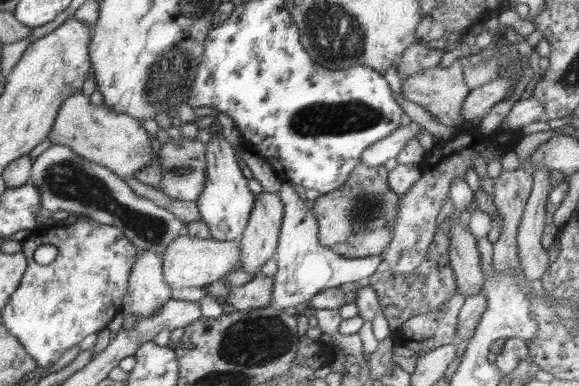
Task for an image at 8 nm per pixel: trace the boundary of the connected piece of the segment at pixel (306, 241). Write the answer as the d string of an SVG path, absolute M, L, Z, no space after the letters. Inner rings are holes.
M283 181L277 193L286 204L286 218L283 219L282 235L278 238L275 261L277 272L273 277L273 297L271 306L284 311L297 311L321 294L323 290L355 283L365 277L370 278L382 265L382 254L373 257L347 259L323 246L318 239L318 219L305 205L305 199L297 195L293 185Z

